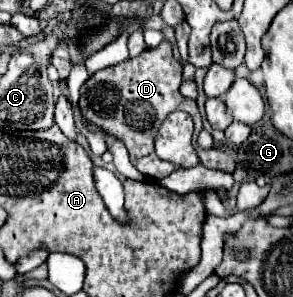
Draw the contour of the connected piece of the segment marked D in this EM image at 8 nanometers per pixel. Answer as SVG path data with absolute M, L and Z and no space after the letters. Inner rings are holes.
M164 40L153 49L145 49L135 59L125 59L117 65L111 65L111 67L105 67L93 73L81 87L79 105L87 121L117 135L125 143L135 169L139 169L143 175L157 179L157 181L167 177L173 171L173 165L159 159L153 147L157 129L161 127L165 117L171 111L181 109L193 117L195 137L203 129L197 103L193 99L183 97L179 91L181 75L183 75L183 67L173 57L173 45Z

